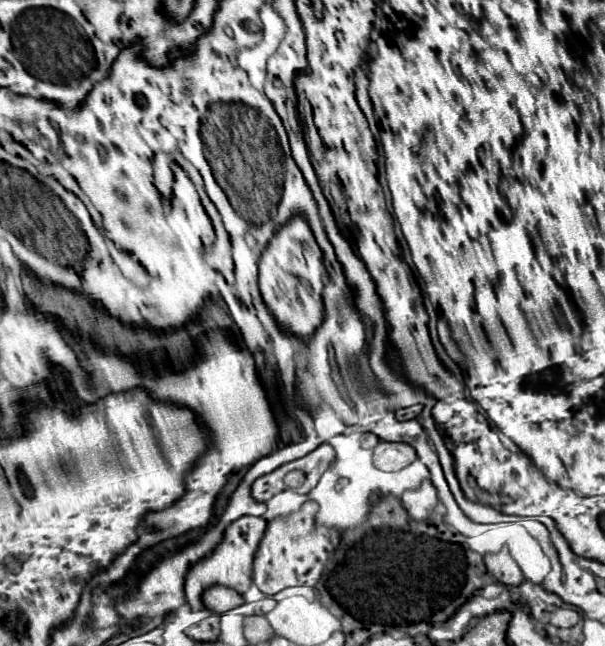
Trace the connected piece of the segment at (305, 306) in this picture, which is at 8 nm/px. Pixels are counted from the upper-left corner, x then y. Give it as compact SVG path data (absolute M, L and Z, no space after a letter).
M293 217L287 225L275 231L259 261L259 291L283 333L305 339L323 323L321 291L325 275L327 271L321 261L321 249L317 247L305 219Z

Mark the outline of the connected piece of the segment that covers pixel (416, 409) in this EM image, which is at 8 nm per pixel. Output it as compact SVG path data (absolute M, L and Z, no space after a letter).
M413 405L413 407L407 407L407 409L399 409L395 411L395 419L397 421L409 421L409 419L415 419L419 413L421 413L421 405Z

